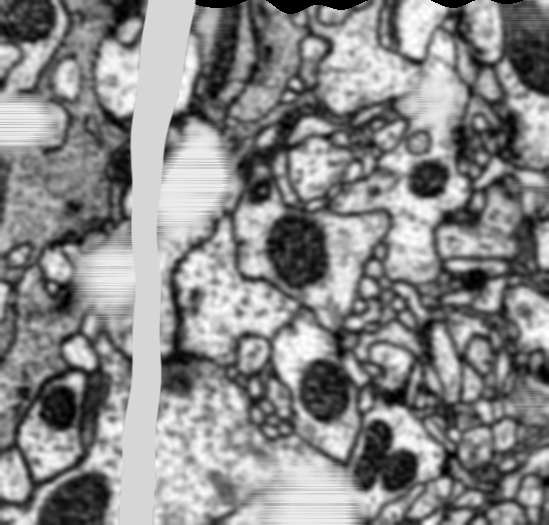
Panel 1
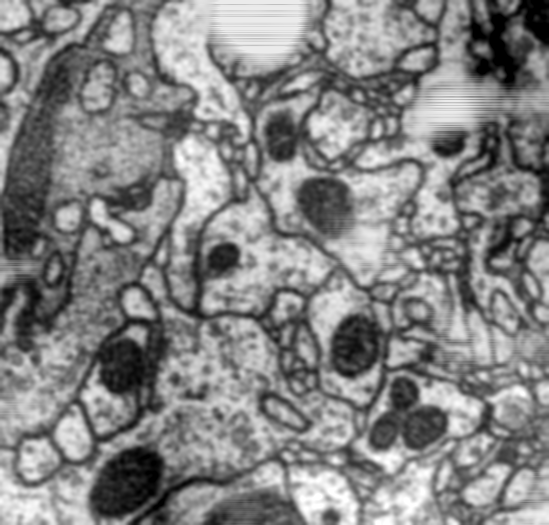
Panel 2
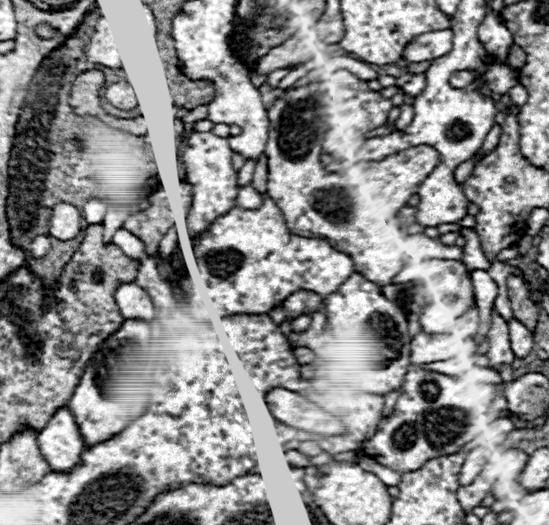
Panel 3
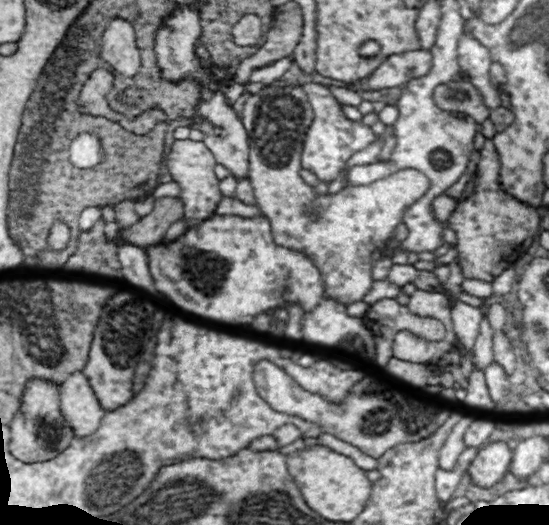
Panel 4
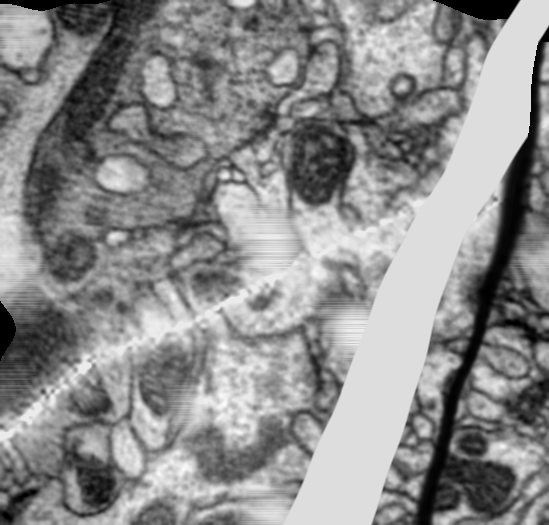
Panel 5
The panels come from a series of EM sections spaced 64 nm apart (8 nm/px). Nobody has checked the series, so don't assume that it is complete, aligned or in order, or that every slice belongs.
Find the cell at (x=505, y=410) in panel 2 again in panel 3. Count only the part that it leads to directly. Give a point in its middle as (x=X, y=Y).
(x=529, y=396)

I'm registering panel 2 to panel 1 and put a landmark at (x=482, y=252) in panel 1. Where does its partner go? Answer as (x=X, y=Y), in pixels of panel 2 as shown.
(x=502, y=206)

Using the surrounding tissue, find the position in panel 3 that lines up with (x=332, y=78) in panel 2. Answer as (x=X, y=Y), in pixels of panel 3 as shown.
(x=351, y=64)

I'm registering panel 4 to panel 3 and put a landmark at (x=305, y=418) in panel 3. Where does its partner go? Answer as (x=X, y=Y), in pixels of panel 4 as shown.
(x=289, y=398)

